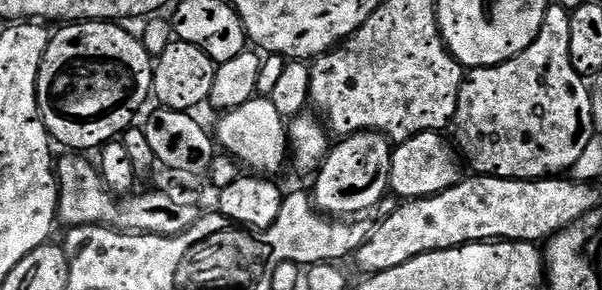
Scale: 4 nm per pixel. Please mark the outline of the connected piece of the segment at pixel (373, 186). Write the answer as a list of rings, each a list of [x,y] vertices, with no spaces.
[[[354,133],[343,137],[322,160],[313,178],[312,200],[321,212],[335,219],[350,219],[373,210],[390,188],[395,146],[382,133]]]

